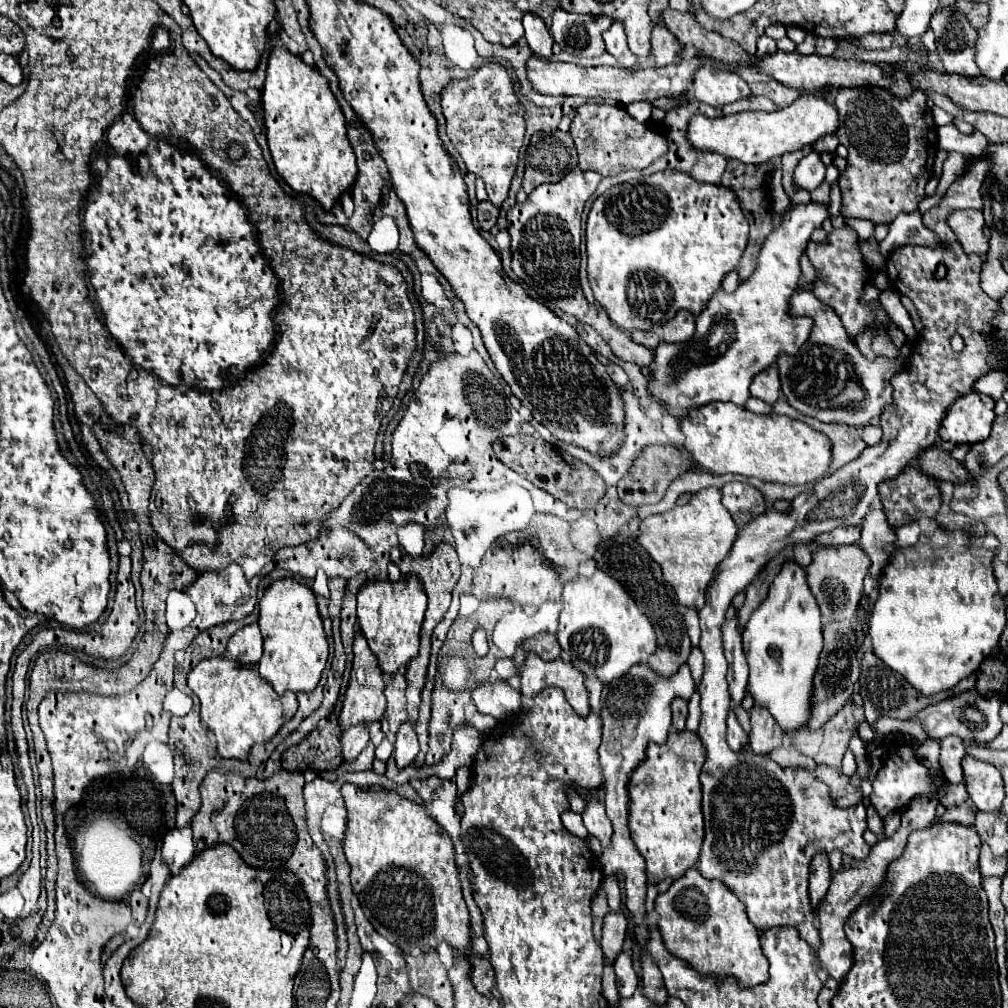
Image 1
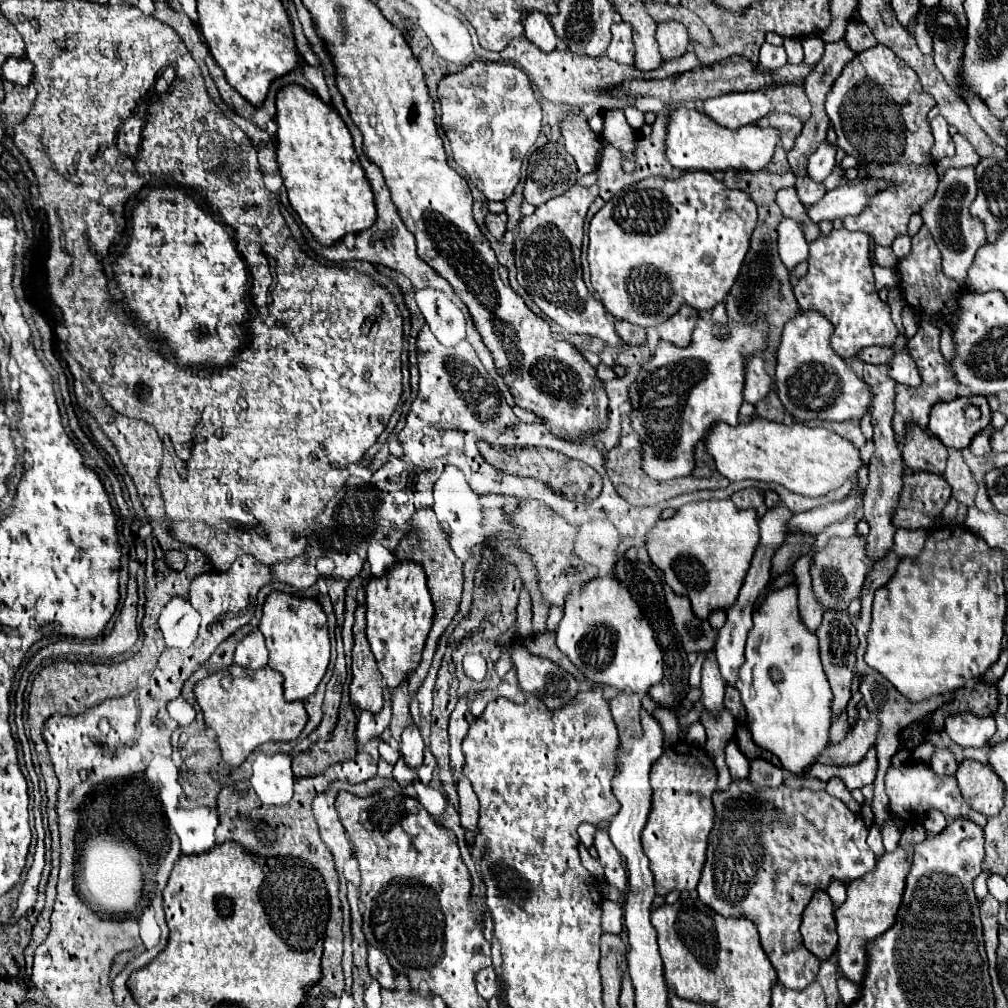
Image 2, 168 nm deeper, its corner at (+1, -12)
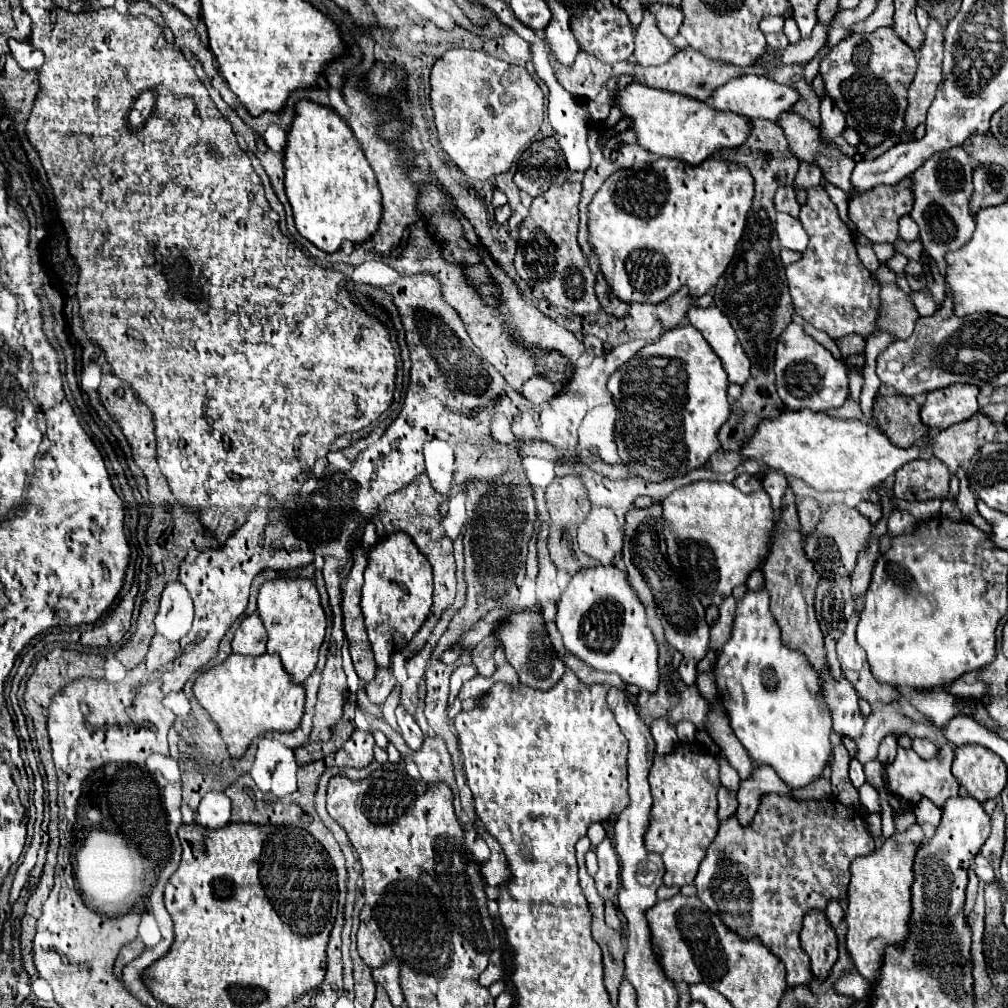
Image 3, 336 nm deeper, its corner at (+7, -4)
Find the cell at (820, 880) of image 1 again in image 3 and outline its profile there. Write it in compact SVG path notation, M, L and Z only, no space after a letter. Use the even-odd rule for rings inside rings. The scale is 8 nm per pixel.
M809 910L809 914L805 914L801 946L811 958L813 978L819 982L827 980L833 964L837 962L837 934L821 910Z

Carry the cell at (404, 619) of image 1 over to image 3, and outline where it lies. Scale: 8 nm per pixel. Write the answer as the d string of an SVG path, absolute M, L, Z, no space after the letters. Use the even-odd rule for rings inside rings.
M393 532L369 550L363 584L363 616L377 666L391 666L391 656L399 652L423 626L433 596L433 574L429 560L419 552L405 532Z

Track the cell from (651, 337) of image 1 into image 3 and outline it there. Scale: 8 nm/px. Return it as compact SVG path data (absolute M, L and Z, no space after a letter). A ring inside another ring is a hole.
M601 272L597 274L595 292L597 292L597 300L601 302L601 306L603 306L603 310L605 310L607 314L617 316L617 318L623 318L623 316L629 312L629 304L623 302L623 300L619 300L619 298L611 292L611 288L609 288L609 284L607 284L607 280L603 278Z

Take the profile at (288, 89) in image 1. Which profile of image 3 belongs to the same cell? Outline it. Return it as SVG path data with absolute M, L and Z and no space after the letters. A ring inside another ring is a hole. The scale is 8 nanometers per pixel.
M299 102L285 148L285 190L297 232L323 252L335 252L343 240L361 244L379 228L381 190L349 124L331 108Z

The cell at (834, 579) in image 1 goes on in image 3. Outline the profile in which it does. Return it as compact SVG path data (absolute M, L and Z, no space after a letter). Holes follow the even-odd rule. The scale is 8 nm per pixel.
M833 504L825 510L815 530L805 538L805 554L815 564L815 570L821 578L849 576L857 564L857 554L867 546L873 524L859 510L845 504Z

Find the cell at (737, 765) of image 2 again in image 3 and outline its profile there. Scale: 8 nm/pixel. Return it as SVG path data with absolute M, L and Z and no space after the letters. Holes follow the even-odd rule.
M725 758L725 762L721 762L719 766L721 766L721 784L723 784L727 790L731 790L733 794L737 794L739 782L741 782L741 780L737 778L737 772L733 770L733 766L727 764L727 758Z

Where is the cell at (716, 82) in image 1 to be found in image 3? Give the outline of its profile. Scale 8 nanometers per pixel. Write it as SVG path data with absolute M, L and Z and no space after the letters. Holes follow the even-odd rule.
M743 76L743 78L733 78L725 86L717 88L713 92L711 106L717 110L727 110L739 116L747 116L747 118L763 118L763 120L779 122L779 116L785 112L791 112L793 106L799 102L799 98L801 94L793 86L777 84L767 76Z

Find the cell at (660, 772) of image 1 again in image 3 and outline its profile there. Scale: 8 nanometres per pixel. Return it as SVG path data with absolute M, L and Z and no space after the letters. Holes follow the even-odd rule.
M681 744L671 754L655 756L649 772L653 794L651 826L645 834L645 848L659 852L665 862L665 886L693 884L705 850L717 836L717 790L719 764L707 750L697 744Z

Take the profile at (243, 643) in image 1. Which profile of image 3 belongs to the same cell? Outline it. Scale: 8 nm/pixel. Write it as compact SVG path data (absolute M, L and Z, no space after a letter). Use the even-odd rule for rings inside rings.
M257 614L247 616L239 624L239 628L235 632L235 638L231 642L233 652L245 654L245 656L265 654L265 644L267 644L267 632L265 632L265 626L263 626L263 622Z

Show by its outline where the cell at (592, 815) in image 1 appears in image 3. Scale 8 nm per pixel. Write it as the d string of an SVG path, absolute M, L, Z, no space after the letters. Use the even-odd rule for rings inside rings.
M605 838L601 846L597 846L595 854L599 864L599 870L595 874L595 888L599 896L607 902L607 900L613 900L619 890L619 860L609 838Z

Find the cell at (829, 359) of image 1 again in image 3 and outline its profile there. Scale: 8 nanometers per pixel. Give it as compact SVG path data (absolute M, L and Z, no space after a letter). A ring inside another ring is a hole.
M791 322L781 334L777 352L775 352L775 374L777 374L777 392L787 410L809 408L813 412L825 412L829 408L841 406L849 396L849 378L847 368L831 356L821 344L803 332L799 322Z

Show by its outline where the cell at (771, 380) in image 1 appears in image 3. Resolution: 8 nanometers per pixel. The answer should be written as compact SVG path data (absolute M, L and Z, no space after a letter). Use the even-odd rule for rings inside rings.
M691 306L687 310L687 320L693 328L697 328L703 334L707 344L721 358L729 382L745 384L749 378L751 362L743 352L727 316L717 306L709 308Z

